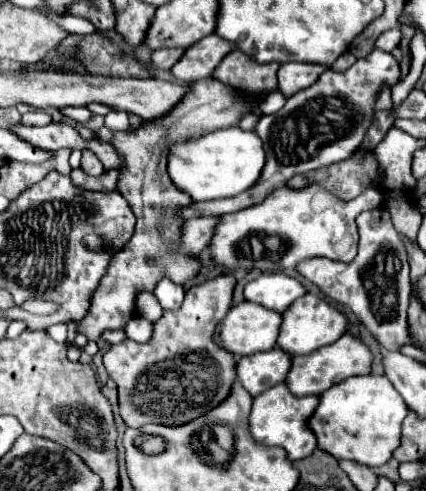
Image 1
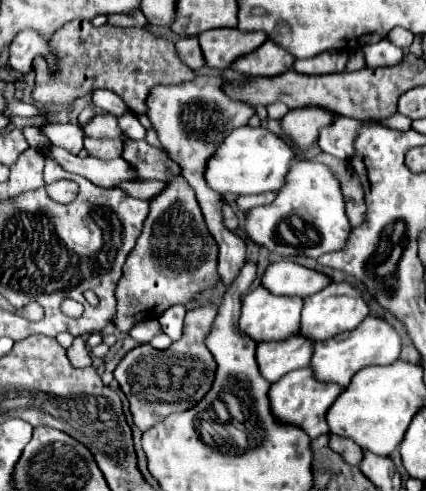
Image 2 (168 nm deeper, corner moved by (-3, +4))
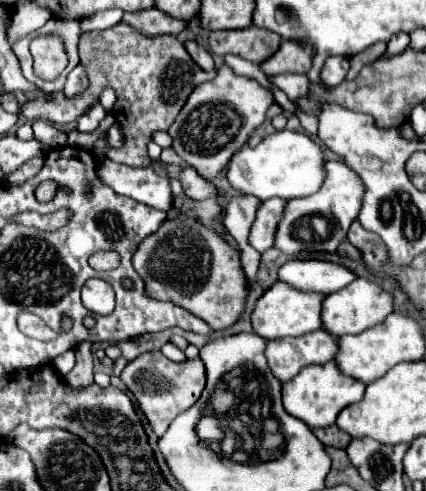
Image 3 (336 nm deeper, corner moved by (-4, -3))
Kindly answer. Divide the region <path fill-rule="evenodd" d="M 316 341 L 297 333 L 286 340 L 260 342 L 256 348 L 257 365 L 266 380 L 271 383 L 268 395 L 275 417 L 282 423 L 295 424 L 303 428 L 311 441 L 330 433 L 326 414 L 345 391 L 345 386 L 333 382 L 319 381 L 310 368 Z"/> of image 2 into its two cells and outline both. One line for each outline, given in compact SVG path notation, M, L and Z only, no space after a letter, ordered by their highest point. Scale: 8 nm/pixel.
M297 333L286 340L260 342L256 348L257 365L269 383L293 370L310 367L316 341Z
M305 367L293 370L277 382L271 383L268 395L275 417L282 423L295 424L303 428L309 439L313 441L319 436L330 433L326 414L345 388L341 384L317 380L313 370Z

